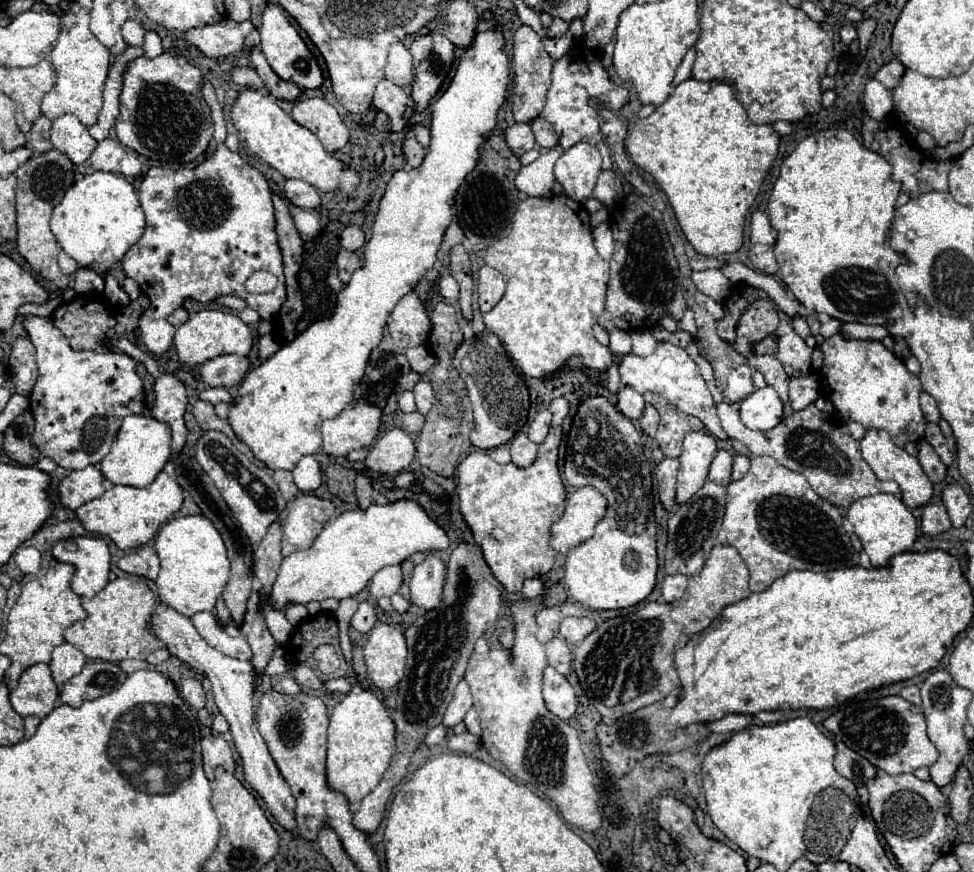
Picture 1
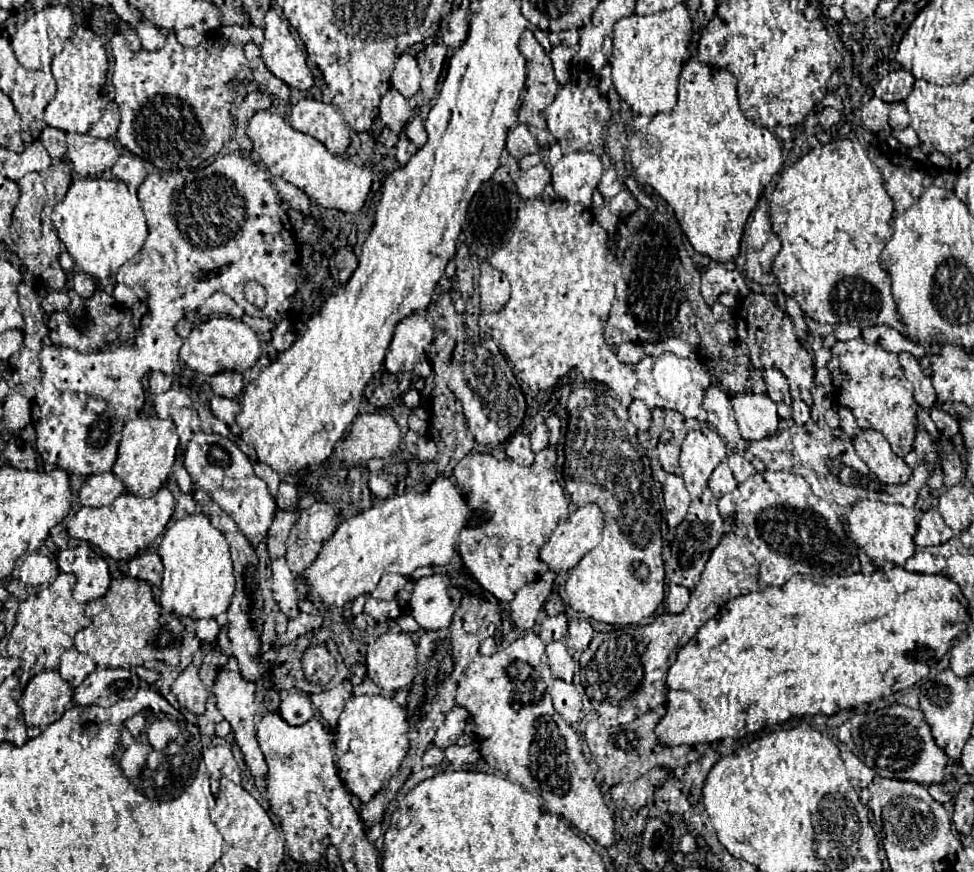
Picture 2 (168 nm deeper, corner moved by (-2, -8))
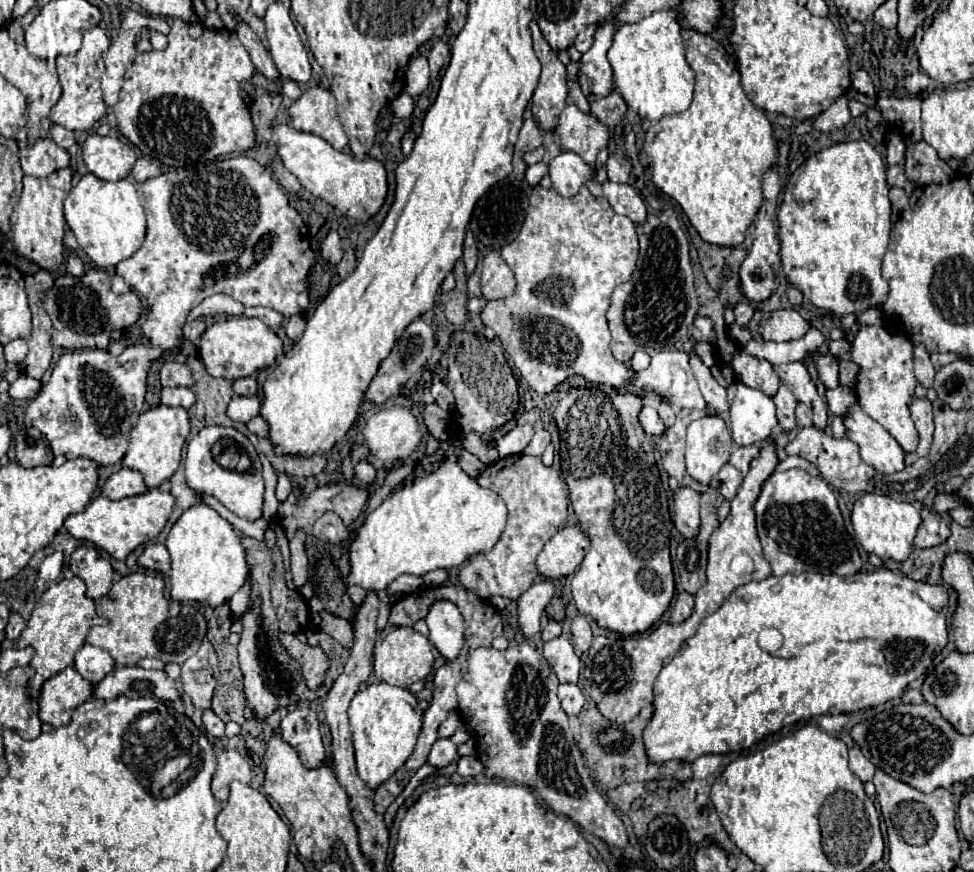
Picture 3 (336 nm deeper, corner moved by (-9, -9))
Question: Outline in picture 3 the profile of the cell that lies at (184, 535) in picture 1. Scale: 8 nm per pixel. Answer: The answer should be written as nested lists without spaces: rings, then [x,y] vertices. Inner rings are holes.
[[[204,503],[184,511],[184,515],[168,533],[166,549],[171,557],[171,600],[198,601],[214,609],[218,603],[230,601],[248,577],[248,565],[240,537],[226,519],[222,519]]]

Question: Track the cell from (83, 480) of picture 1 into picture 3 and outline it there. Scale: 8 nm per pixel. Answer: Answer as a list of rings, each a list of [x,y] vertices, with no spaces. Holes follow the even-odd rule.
[[[122,467],[120,471],[112,473],[106,479],[106,483],[102,485],[102,497],[110,499],[110,501],[120,501],[124,497],[140,495],[144,491],[146,491],[146,487],[144,487],[142,475],[128,467]]]

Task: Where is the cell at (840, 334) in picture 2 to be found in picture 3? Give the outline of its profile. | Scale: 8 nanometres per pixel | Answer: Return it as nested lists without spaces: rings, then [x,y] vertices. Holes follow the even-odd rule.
[[[870,308],[868,311],[864,312],[862,315],[857,317],[857,322],[861,326],[876,324],[877,326],[882,326],[884,324],[884,318],[882,312],[877,308]]]

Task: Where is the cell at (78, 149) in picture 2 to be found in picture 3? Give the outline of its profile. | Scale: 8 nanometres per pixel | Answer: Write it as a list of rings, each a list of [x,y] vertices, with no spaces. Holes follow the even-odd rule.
[[[98,133],[88,135],[82,145],[82,155],[88,171],[104,181],[118,181],[128,177],[136,161],[132,145],[120,141],[118,137],[102,137]]]

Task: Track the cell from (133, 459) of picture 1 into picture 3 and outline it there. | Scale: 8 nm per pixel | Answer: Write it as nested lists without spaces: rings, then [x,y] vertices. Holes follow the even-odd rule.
[[[158,405],[156,409],[150,409],[140,415],[138,425],[130,433],[130,445],[122,463],[124,467],[140,471],[144,475],[144,485],[148,489],[156,489],[162,485],[162,481],[170,479],[176,473],[188,433],[190,433],[190,421],[186,409]]]

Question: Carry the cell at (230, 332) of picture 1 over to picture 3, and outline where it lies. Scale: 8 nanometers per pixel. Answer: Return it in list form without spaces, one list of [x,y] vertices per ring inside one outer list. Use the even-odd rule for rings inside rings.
[[[226,317],[210,325],[204,335],[200,337],[198,343],[198,353],[200,359],[204,361],[206,371],[212,377],[222,377],[222,379],[240,379],[254,375],[260,369],[266,369],[268,365],[274,363],[276,355],[282,351],[282,341],[278,335],[268,329],[260,319],[246,319],[246,317]]]

